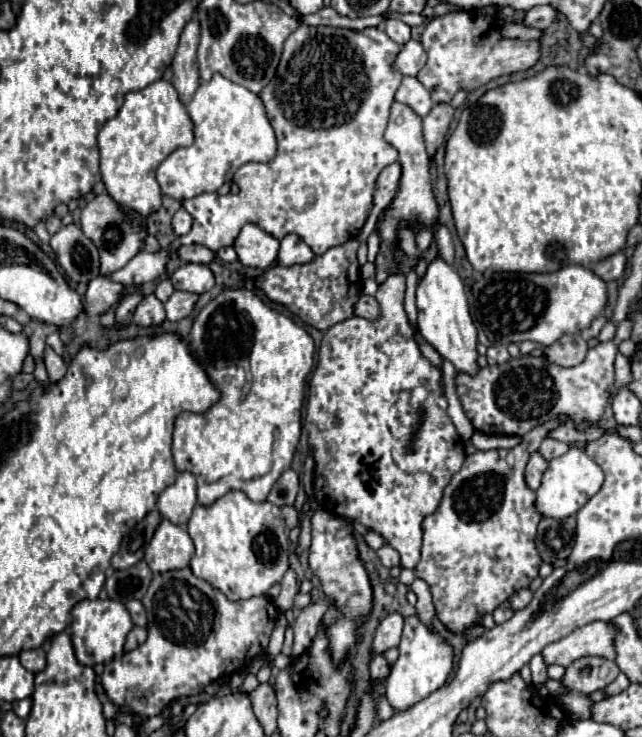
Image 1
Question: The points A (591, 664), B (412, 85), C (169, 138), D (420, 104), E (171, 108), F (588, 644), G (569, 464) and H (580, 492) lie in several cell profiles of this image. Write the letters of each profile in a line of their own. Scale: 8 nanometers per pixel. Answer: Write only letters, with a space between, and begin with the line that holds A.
A
B D
C E
F
G H

